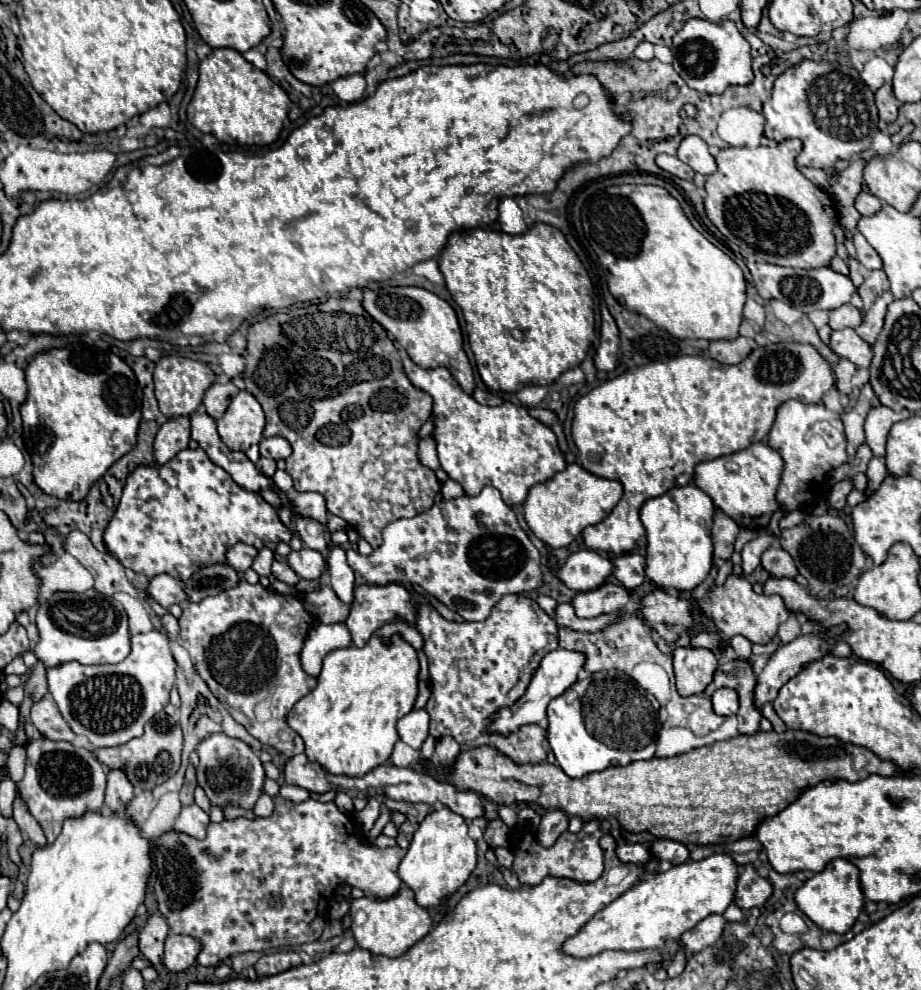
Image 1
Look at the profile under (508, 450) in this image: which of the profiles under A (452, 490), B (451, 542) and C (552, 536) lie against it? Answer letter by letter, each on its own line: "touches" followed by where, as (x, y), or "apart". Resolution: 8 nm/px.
A: touches (458, 483)
B: touches (493, 487)
C: touches (543, 481)

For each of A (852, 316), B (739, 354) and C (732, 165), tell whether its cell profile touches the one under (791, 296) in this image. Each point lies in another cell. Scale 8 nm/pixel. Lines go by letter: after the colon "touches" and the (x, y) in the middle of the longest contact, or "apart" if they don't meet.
A: touches (839, 306)
B: apart
C: touches (791, 266)

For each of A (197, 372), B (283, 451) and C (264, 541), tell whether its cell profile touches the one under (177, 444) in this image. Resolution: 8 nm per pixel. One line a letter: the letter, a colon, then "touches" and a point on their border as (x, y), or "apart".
A: touches (179, 415)
B: apart
C: touches (171, 458)

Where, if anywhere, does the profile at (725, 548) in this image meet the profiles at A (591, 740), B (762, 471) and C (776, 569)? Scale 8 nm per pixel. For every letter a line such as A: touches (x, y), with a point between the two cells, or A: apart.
A: apart
B: touches (729, 517)
C: apart

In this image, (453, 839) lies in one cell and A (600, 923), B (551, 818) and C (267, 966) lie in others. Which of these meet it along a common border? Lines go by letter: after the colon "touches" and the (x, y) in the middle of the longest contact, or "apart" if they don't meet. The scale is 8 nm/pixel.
A: apart
B: apart
C: apart

